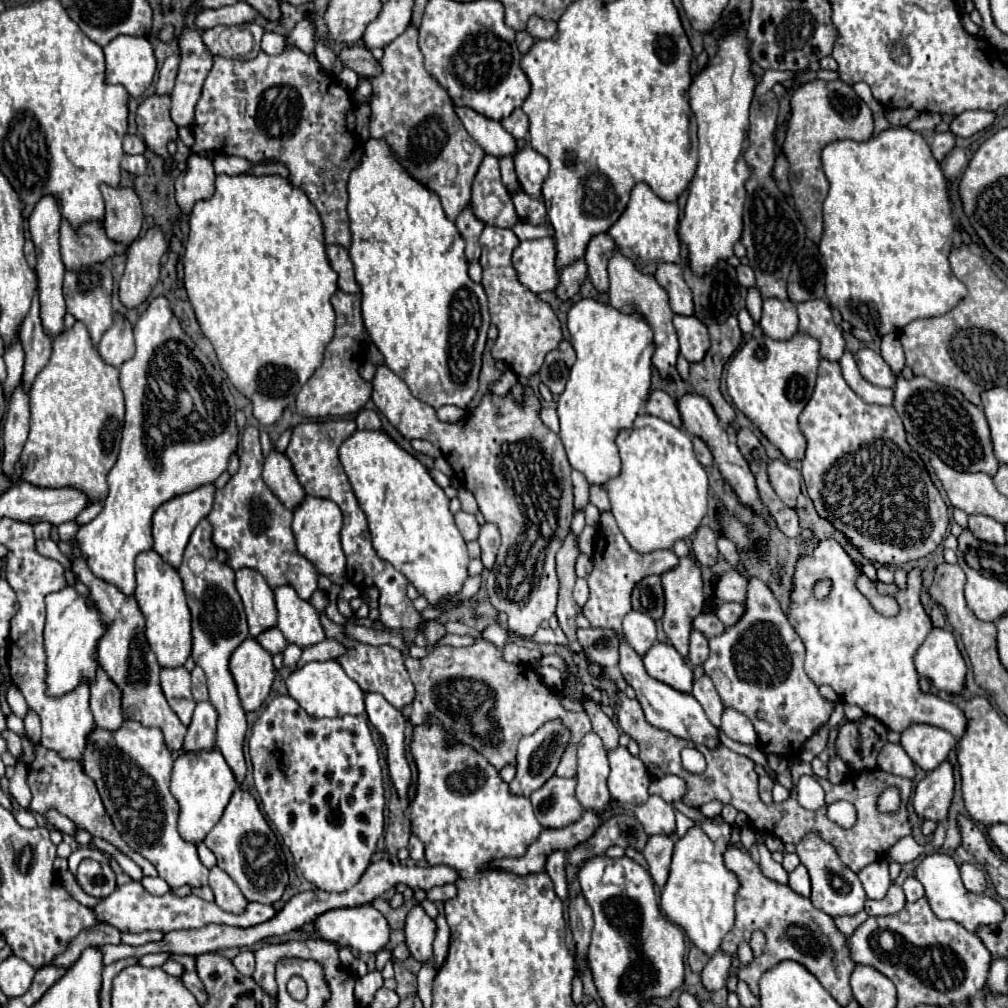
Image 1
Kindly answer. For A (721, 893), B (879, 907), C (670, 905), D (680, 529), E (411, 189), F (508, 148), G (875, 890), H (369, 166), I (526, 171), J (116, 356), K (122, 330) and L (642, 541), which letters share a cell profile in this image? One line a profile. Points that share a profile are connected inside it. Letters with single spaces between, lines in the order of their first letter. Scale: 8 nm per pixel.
A C
B
D L
E H
F
G
I
J K

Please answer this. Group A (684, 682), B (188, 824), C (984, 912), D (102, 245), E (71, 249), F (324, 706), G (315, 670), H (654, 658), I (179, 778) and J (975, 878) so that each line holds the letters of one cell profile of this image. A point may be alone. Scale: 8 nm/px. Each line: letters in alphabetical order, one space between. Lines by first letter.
A H
B I
C
D E
F G
J

